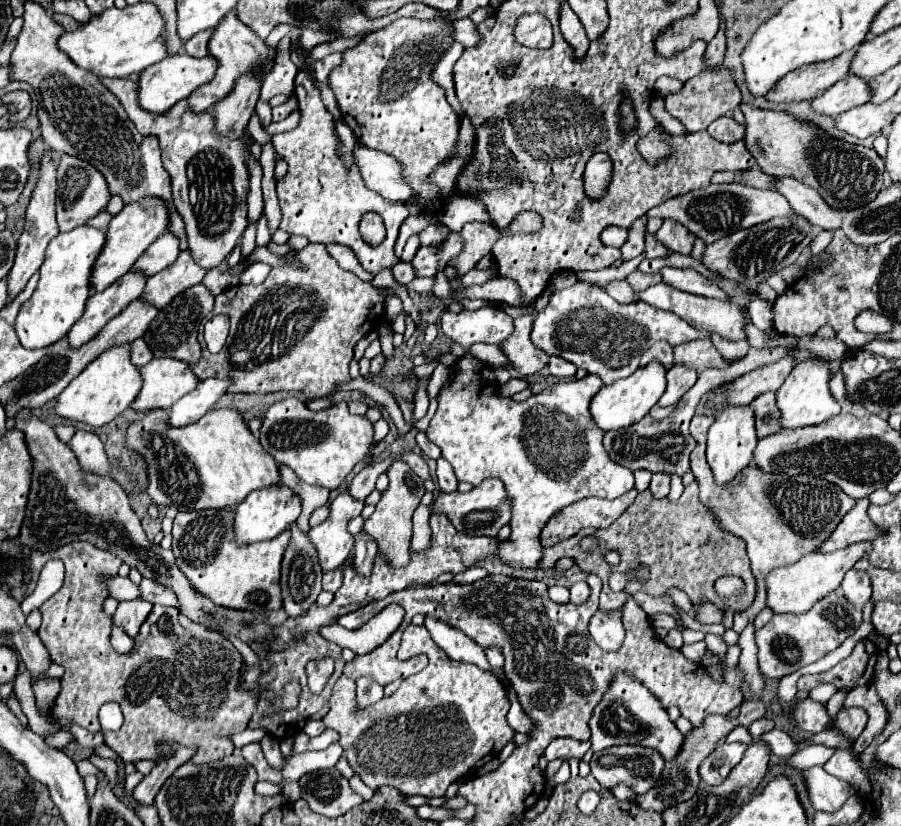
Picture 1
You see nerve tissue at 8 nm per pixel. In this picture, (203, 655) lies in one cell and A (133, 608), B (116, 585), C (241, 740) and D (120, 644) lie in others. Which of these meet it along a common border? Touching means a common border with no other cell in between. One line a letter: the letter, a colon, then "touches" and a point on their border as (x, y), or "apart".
A: touches (144, 621)
B: touches (106, 583)
C: touches (232, 735)
D: touches (113, 646)

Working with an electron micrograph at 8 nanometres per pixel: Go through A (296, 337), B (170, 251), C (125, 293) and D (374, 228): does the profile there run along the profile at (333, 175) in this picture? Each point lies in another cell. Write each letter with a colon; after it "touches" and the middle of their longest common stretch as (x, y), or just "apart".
A: touches (318, 242)
B: apart
C: apart
D: touches (384, 227)

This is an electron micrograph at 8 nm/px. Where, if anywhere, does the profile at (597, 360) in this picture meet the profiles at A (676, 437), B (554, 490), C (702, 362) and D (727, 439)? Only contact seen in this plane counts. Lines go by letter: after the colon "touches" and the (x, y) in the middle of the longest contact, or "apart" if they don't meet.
A: touches (742, 357)
B: touches (598, 376)
C: touches (711, 343)
D: apart

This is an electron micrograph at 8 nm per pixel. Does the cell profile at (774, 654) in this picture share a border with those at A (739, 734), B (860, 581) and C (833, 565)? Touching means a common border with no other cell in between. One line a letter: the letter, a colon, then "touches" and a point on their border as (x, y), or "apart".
A: apart
B: touches (849, 601)
C: touches (810, 607)

